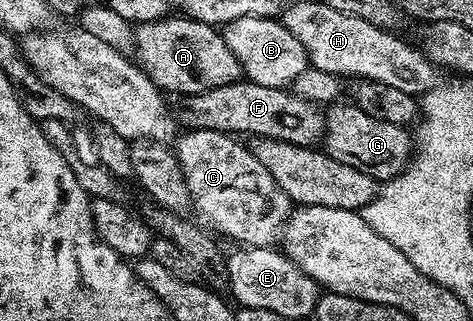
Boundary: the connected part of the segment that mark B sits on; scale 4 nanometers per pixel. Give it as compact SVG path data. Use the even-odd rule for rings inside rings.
M243 16L231 20L223 25L222 35L226 46L230 46L230 54L238 58L241 73L258 86L288 88L298 74L310 67L308 52L302 42L286 30L284 23L271 16Z

